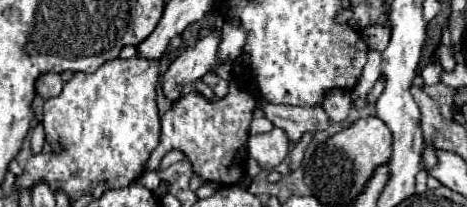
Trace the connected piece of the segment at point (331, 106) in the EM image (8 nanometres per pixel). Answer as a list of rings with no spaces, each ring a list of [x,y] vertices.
[[[334,90],[334,92],[330,92],[326,96],[324,110],[326,110],[326,114],[330,116],[332,122],[344,122],[348,118],[348,112],[352,108],[352,102],[346,100],[346,98],[350,98],[350,94],[348,92],[342,92],[342,90],[338,90],[338,94]]]

